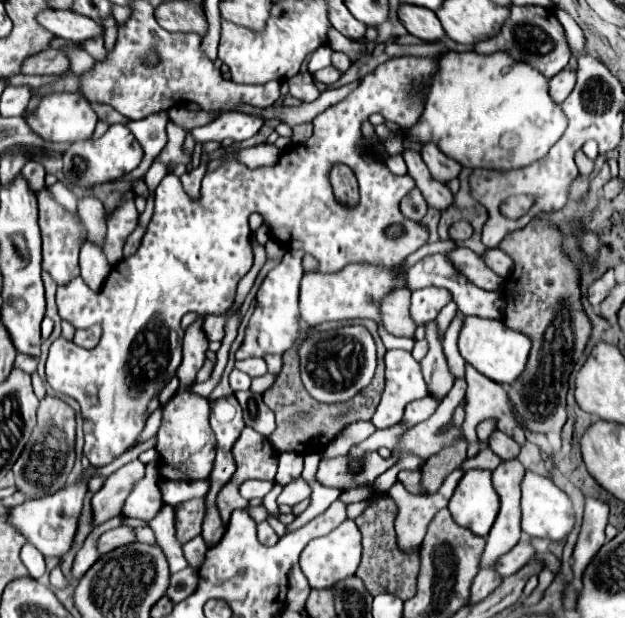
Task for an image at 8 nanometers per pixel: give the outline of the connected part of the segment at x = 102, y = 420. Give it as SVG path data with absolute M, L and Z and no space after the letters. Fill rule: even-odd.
M442 55L396 57L388 63L382 63L382 67L374 69L372 73L368 73L368 77L362 79L362 85L354 93L350 93L348 99L328 107L324 113L314 117L312 121L314 135L306 143L288 145L274 165L248 169L244 163L238 161L234 149L226 151L220 157L222 161L220 167L204 175L204 191L200 201L190 201L178 177L164 177L156 189L154 215L148 223L148 231L138 251L132 257L122 259L118 265L114 265L110 279L106 279L106 283L98 293L90 291L90 287L78 277L79 249L87 238L82 219L78 217L78 213L70 213L62 205L58 205L54 195L46 187L38 191L42 267L44 271L48 271L57 285L62 285L62 289L58 289L56 293L58 311L76 329L88 329L94 323L102 325L102 339L94 349L82 349L76 347L74 341L58 337L50 345L50 353L48 353L50 387L56 393L68 395L80 403L80 413L84 419L84 453L92 465L108 465L136 443L138 435L146 425L146 419L150 417L152 399L156 399L158 393L164 389L164 385L172 377L176 377L176 369L182 363L182 337L184 337L180 319L190 311L200 315L210 315L210 313L222 315L230 309L238 281L253 265L252 247L247 245L251 233L248 227L250 213L260 213L266 219L270 235L278 241L278 245L282 245L284 251L300 249L304 253L314 255L318 259L320 273L338 273L350 263L392 267L402 263L410 253L414 253L428 241L428 231L420 223L404 219L399 210L402 197L416 187L414 179L410 175L394 175L386 167L382 157L378 157L374 151L360 147L360 139L362 139L360 127L372 113L380 113L386 120L404 129L414 126L424 109L422 103L424 95L418 89L426 87L428 81L434 77L434 73L438 71L440 57ZM332 163L346 163L354 171L356 179L368 177L364 181L358 181L360 201L354 207L346 207L338 199L334 199L332 185L326 179ZM396 224L403 225L404 233L400 237L390 237L388 227Z

